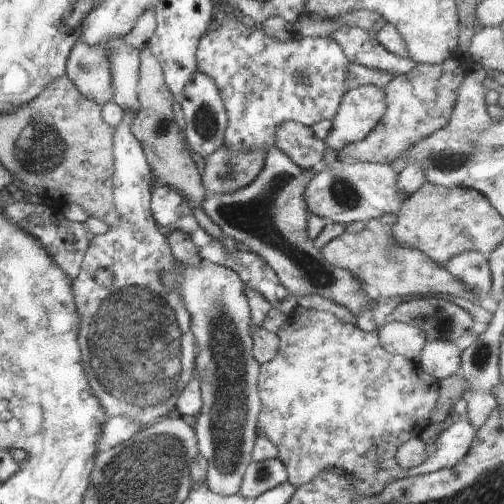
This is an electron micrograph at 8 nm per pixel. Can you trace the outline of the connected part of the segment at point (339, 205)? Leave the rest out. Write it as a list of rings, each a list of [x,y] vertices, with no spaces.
[[[339,158],[313,176],[305,190],[309,212],[328,222],[347,224],[357,220],[365,223],[388,213],[399,211],[404,197],[397,190],[397,173],[386,163],[357,162],[346,164]]]

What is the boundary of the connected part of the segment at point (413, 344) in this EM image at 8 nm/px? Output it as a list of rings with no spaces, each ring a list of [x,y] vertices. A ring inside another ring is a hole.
[[[400,321],[380,326],[377,333],[383,349],[415,362],[418,362],[421,350],[427,341],[422,329]]]

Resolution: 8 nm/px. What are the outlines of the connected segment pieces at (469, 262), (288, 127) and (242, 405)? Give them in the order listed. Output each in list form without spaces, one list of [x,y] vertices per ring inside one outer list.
[[[466,251],[450,257],[445,267],[473,293],[474,303],[480,304],[491,296],[492,280],[489,262],[481,252]]]
[[[286,121],[282,123],[275,132],[275,146],[286,153],[290,160],[302,169],[312,169],[323,158],[326,150],[325,142],[318,138],[311,127],[297,123],[296,121]]]
[[[178,262],[176,269],[161,273],[161,281],[165,287],[176,289],[182,295],[198,350],[195,366],[203,405],[195,435],[199,454],[207,460],[205,481],[215,493],[236,495],[246,467],[252,462],[255,440],[260,433],[257,422],[261,411],[257,386],[262,364],[253,355],[245,284],[230,268],[210,262],[202,262],[197,267],[186,267]]]

